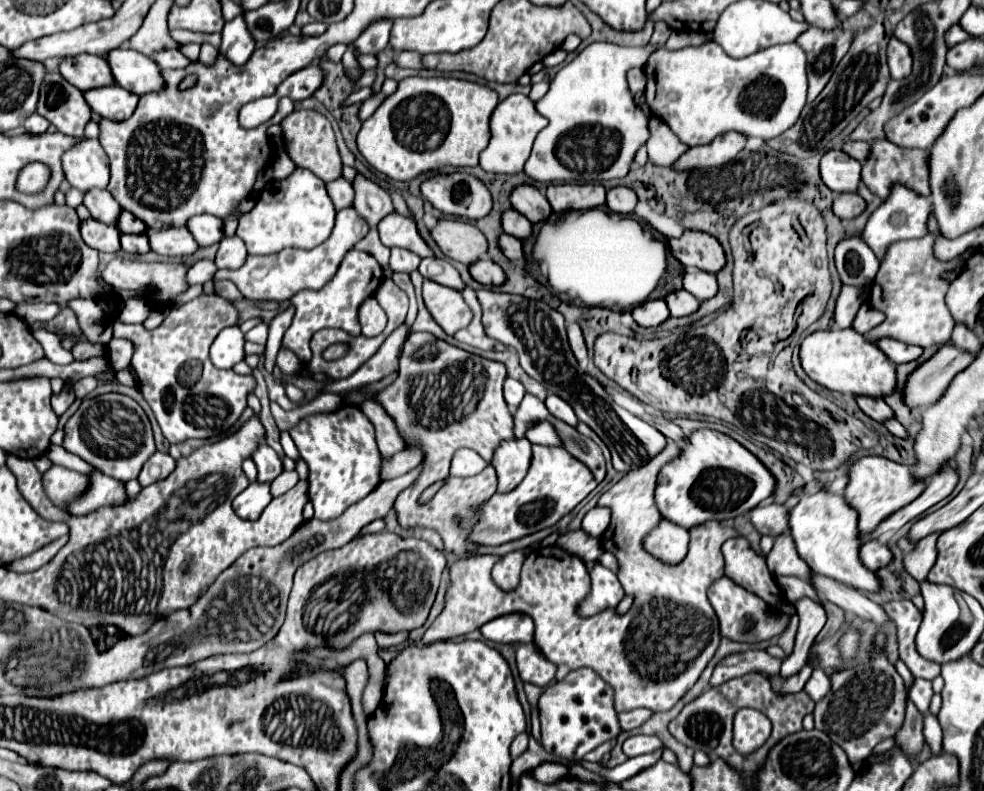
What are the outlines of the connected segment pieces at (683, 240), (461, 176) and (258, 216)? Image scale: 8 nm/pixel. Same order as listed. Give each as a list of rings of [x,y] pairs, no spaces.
[[[686,231],[680,239],[670,239],[670,249],[682,265],[692,265],[708,273],[718,273],[726,265],[722,245],[702,231]]]
[[[438,173],[422,183],[422,195],[444,215],[482,219],[492,211],[492,195],[488,187],[464,173]]]
[[[298,167],[288,179],[276,181],[270,193],[266,189],[260,193],[254,209],[240,219],[236,235],[244,239],[250,255],[274,255],[286,247],[312,249],[324,243],[334,229],[334,221],[336,211],[328,199],[324,181],[312,175],[312,171]]]

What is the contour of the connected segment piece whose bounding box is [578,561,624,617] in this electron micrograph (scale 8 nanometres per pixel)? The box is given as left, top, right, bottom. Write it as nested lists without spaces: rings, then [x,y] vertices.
[[[594,561],[590,577],[592,591],[578,606],[578,614],[582,617],[594,616],[606,608],[616,607],[624,597],[624,589],[620,587],[618,577],[600,561]]]

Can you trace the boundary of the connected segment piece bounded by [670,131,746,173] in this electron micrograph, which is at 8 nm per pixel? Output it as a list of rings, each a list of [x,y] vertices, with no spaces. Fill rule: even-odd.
[[[734,131],[718,135],[708,147],[692,147],[688,149],[680,159],[676,159],[670,167],[676,173],[690,171],[690,169],[708,169],[708,167],[720,167],[728,161],[732,161],[742,149],[744,149],[746,137],[736,135]]]

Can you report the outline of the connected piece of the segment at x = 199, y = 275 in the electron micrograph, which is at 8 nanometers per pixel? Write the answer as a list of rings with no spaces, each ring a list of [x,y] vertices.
[[[202,259],[188,269],[186,281],[188,281],[188,285],[200,285],[204,281],[210,281],[214,273],[216,273],[216,265],[210,259]]]

